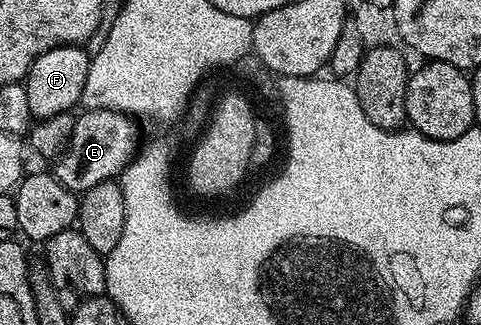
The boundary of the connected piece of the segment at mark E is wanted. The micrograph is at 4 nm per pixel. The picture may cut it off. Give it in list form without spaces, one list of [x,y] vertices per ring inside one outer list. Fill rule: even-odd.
[[[90,109],[84,110],[85,114],[78,116],[74,123],[74,133],[70,137],[67,148],[65,165],[52,166],[51,172],[63,187],[70,189],[72,193],[86,193],[91,187],[95,187],[104,181],[112,181],[123,172],[129,162],[137,156],[138,122],[132,116],[119,110]]]

